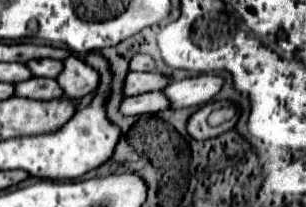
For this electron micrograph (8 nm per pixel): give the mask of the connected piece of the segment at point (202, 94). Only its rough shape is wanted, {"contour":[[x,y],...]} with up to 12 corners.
{"contour":[[200,74],[172,82],[164,94],[172,108],[210,102],[224,78]]}

